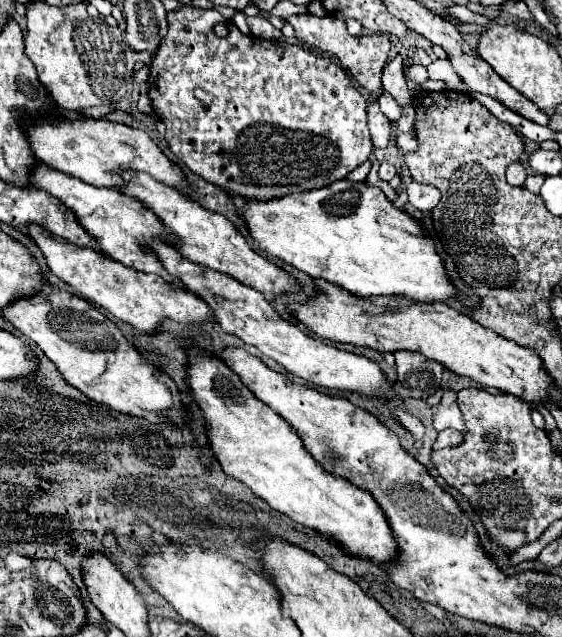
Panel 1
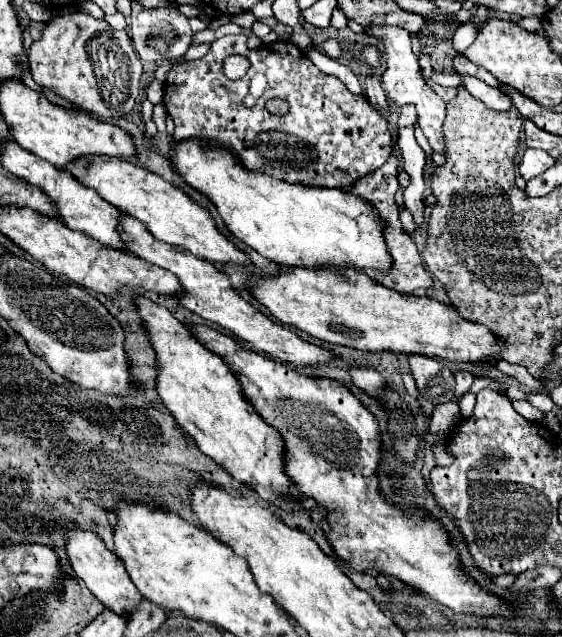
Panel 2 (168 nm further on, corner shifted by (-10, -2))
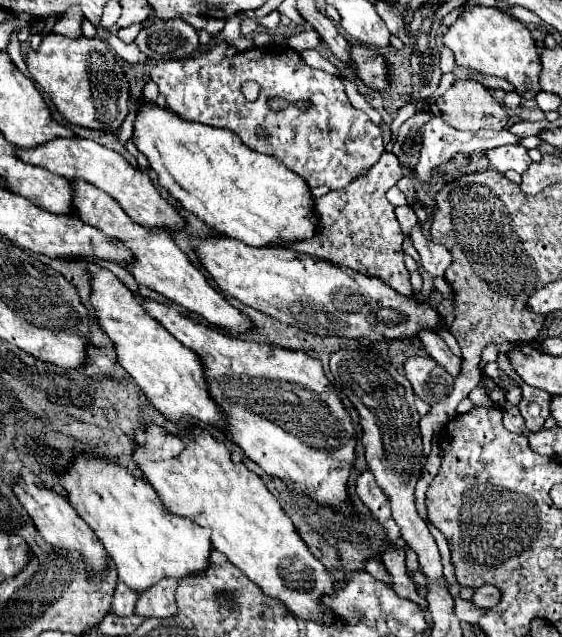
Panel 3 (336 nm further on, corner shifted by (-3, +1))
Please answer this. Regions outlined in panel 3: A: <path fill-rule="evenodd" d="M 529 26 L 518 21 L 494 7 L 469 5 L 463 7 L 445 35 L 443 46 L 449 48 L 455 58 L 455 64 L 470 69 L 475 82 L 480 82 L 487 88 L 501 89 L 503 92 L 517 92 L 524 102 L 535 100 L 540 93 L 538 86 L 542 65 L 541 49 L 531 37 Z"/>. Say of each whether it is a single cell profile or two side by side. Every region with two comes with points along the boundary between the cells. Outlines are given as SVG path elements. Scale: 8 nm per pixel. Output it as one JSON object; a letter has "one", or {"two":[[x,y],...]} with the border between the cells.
{"A":{"two":[[475,74],[481,73],[502,77],[516,91]]}}

